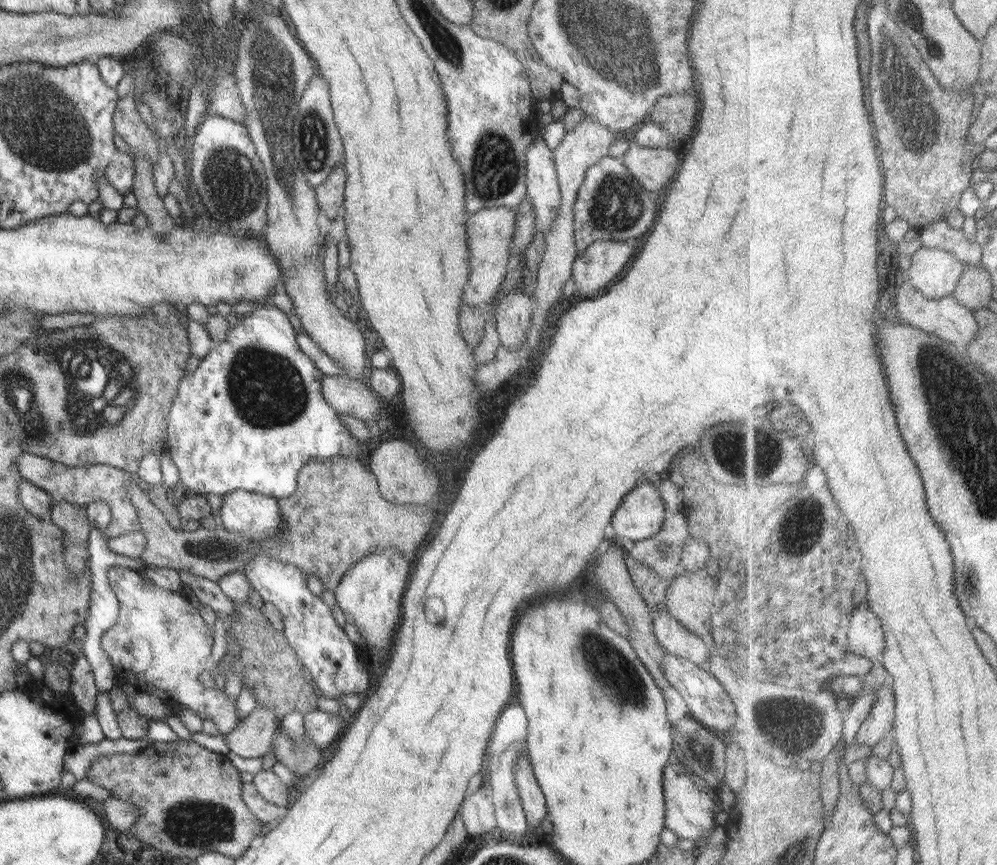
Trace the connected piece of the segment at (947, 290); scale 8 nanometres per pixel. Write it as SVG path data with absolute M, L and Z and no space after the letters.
M922 248L913 262L914 286L936 299L955 294L966 268L966 263L952 252L940 248Z

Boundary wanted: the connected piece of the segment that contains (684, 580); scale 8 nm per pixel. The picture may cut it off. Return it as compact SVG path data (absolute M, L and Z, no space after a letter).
M706 566L696 572L684 572L676 576L666 594L666 606L670 614L690 632L698 634L704 640L706 636L710 636L708 624L712 604L704 604L700 598L710 598L714 594L714 584L716 578Z

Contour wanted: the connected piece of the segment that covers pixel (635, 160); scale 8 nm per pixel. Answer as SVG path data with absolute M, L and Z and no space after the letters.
M632 142L621 161L630 174L654 196L670 182L681 163L681 157L668 146L646 148Z

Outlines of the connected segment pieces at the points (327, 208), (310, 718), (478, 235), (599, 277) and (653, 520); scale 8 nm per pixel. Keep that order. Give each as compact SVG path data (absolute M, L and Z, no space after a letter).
M344 162L337 164L328 178L315 188L315 197L321 212L325 213L331 221L338 214L342 214L342 205L344 202L345 182L347 174Z
M314 710L304 713L305 736L309 736L320 749L326 748L344 732L348 721L343 720L339 714L329 714Z
M505 206L483 208L469 214L465 222L466 237L471 252L471 273L461 299L464 305L486 309L498 294L499 286L504 282L509 269L514 265L510 256L510 244L514 235L516 208Z
M597 241L578 253L571 278L585 298L600 296L636 254L632 241Z
M644 480L624 497L611 520L617 540L628 545L650 538L661 529L666 509L656 489Z

